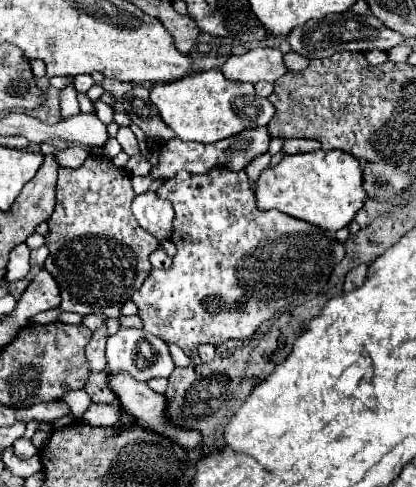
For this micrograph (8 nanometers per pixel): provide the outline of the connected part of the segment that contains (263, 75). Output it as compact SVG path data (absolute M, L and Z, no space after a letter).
M253 49L245 55L231 55L221 67L223 75L233 81L277 81L285 71L283 53L279 49Z

